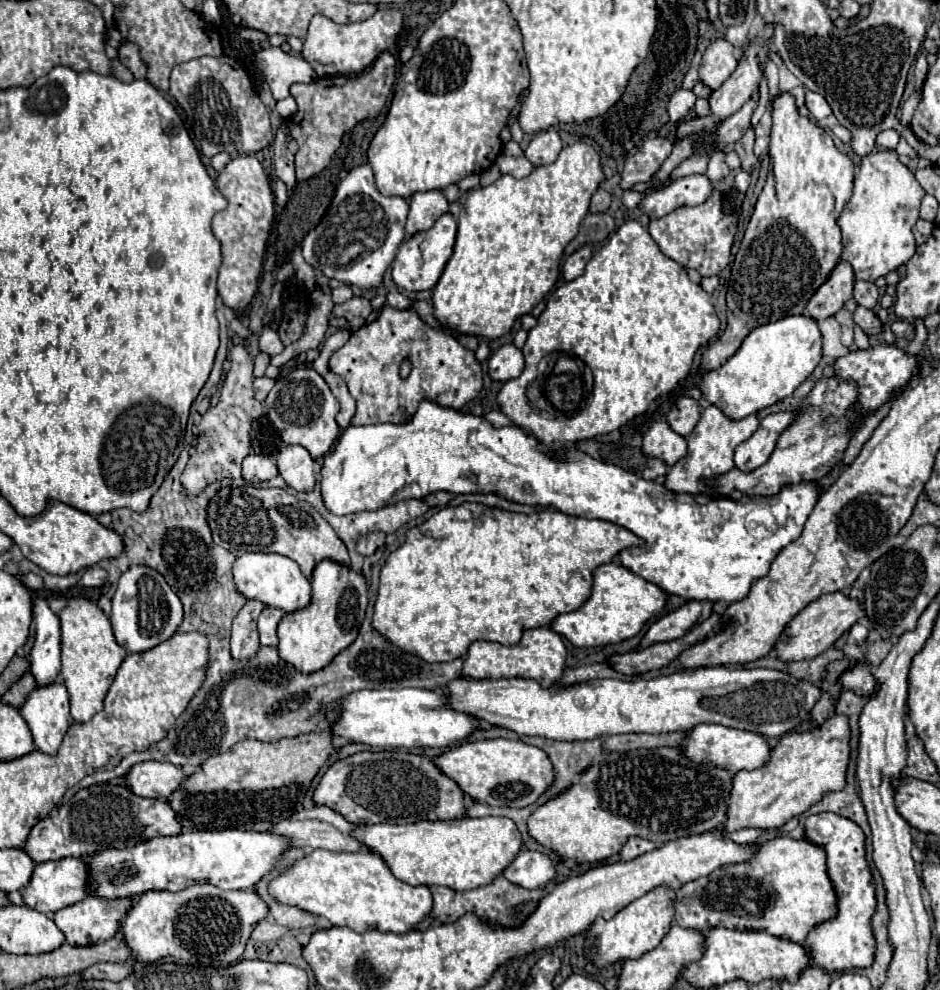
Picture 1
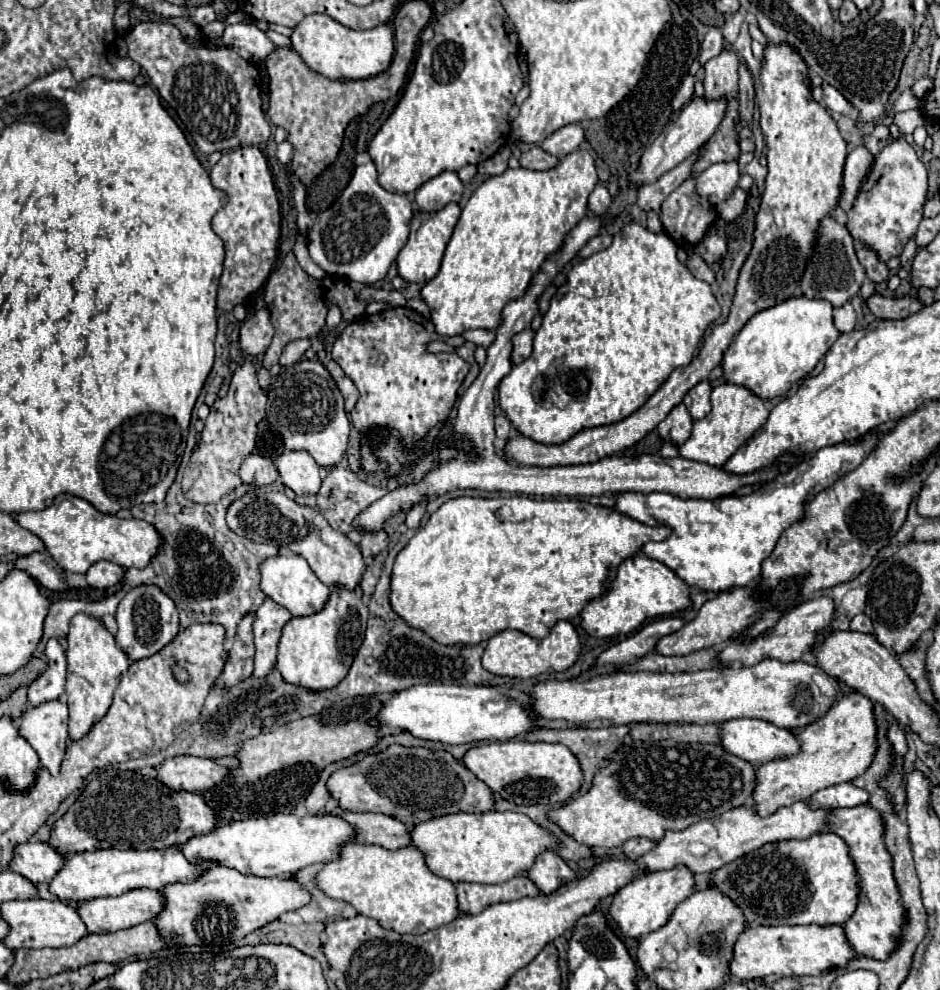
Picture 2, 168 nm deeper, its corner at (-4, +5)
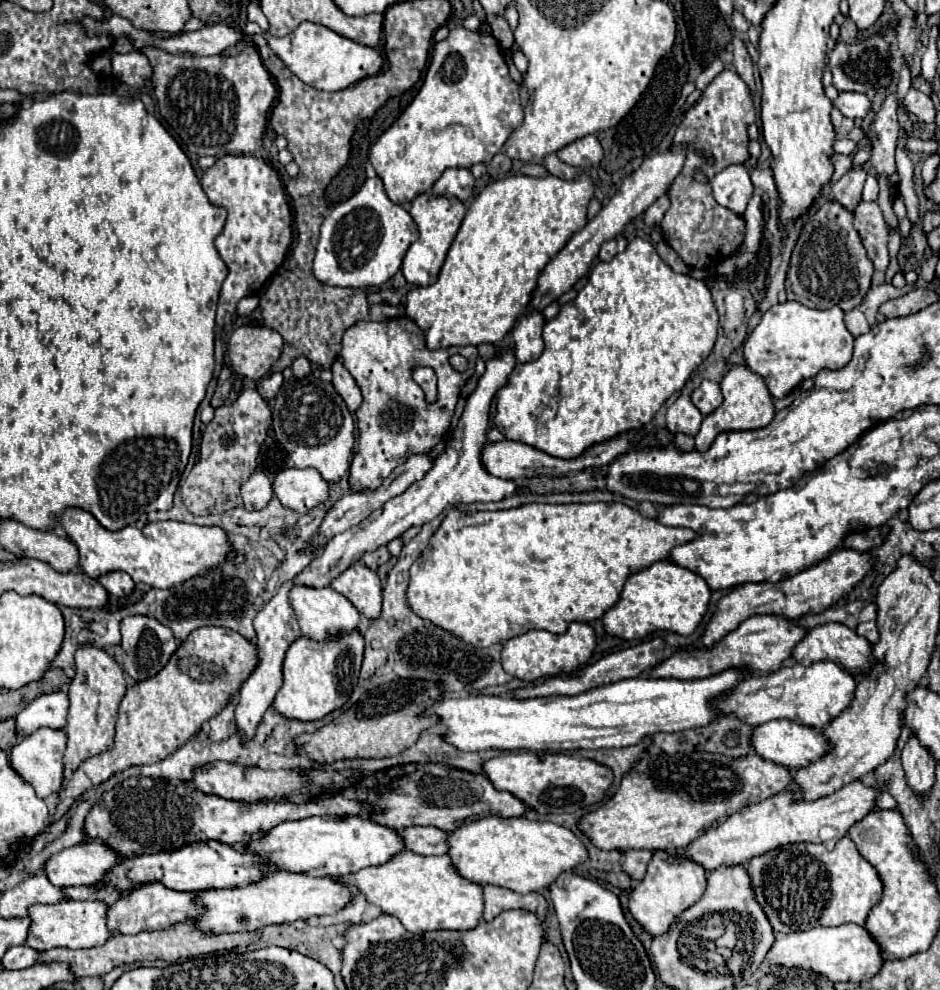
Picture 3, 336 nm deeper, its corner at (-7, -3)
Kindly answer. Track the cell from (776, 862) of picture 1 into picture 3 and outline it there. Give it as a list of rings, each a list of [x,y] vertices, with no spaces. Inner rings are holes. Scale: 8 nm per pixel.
[[[840,839],[834,849],[814,843],[792,843],[758,855],[746,863],[756,901],[776,933],[808,931],[816,925],[864,925],[870,909],[880,901],[882,881],[864,861],[852,839]]]

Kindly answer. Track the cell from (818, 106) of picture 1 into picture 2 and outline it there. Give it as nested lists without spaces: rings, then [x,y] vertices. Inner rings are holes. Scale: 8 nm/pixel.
[[[823,85],[823,105],[835,113],[847,113],[851,109],[849,101],[833,85]]]

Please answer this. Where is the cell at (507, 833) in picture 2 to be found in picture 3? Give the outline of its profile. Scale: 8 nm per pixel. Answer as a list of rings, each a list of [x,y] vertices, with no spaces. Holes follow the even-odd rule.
[[[484,817],[448,831],[448,855],[456,873],[476,885],[496,885],[516,893],[546,889],[562,871],[588,859],[582,841],[556,823],[528,821],[526,817]]]

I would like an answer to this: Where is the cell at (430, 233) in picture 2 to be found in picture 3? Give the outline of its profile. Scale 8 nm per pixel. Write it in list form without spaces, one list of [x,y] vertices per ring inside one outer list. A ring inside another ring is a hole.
[[[422,193],[412,201],[410,215],[418,225],[420,237],[416,243],[410,245],[410,249],[406,251],[404,261],[402,261],[402,273],[404,273],[408,283],[422,285],[422,287],[436,283],[440,267],[442,267],[446,253],[448,253],[448,249],[450,249],[450,245],[452,245],[452,241],[460,229],[464,213],[466,213],[466,209],[456,197],[444,199],[444,197],[434,197],[432,193]]]

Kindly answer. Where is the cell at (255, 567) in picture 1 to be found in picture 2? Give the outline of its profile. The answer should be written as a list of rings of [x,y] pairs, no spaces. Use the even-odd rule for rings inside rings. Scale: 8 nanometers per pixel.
[[[277,555],[265,559],[261,563],[261,591],[273,601],[277,601],[279,605],[287,607],[293,617],[307,617],[319,613],[331,595],[331,589],[319,581],[319,577],[311,571],[307,561],[299,555],[293,557]]]

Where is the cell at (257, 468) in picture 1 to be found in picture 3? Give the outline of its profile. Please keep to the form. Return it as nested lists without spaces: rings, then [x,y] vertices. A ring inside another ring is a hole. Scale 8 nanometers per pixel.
[[[254,471],[252,477],[242,485],[242,499],[246,509],[262,509],[272,499],[272,481],[262,473]]]

